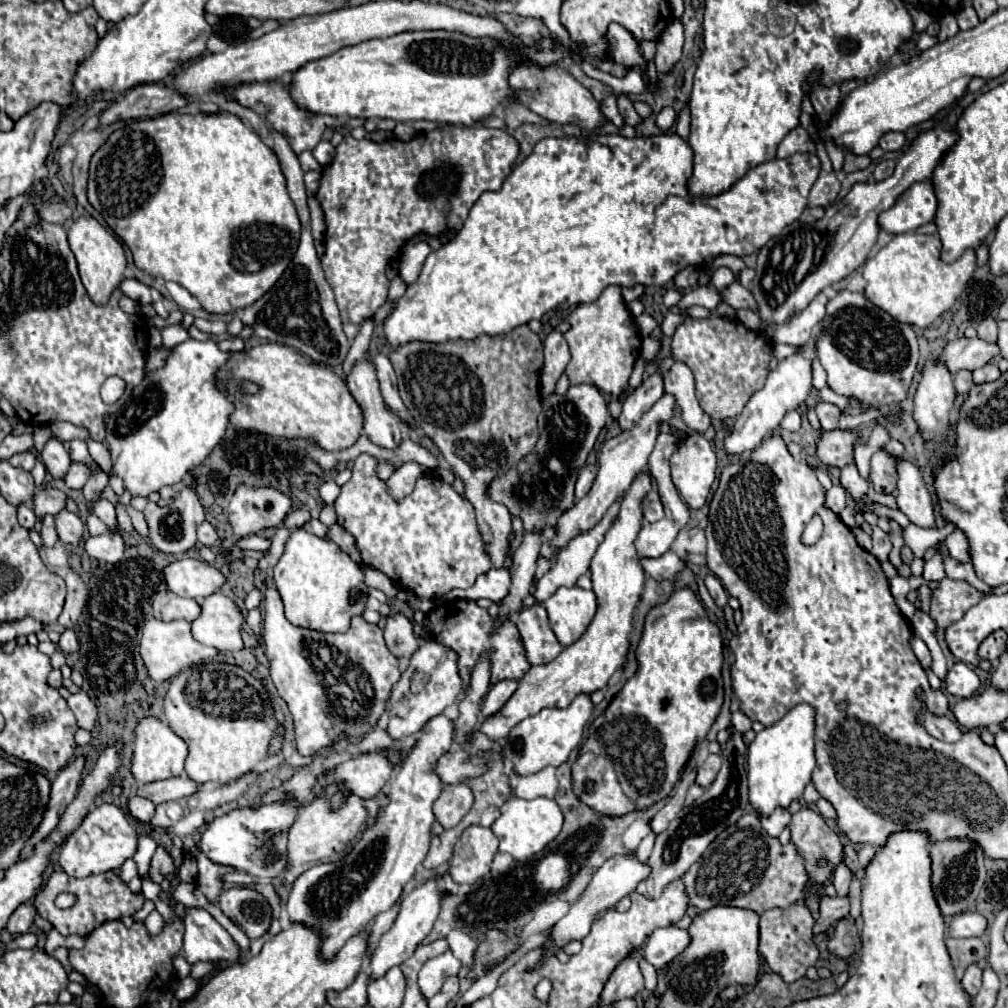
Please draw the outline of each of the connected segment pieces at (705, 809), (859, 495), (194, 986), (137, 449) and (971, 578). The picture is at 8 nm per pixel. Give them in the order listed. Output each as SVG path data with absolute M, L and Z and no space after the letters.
M734 728L728 730L730 730L730 738L720 752L722 768L716 780L712 782L712 786L708 786L704 794L690 808L686 808L678 818L674 818L666 828L666 832L656 836L656 846L648 858L648 866L652 872L636 888L642 896L658 898L672 880L684 876L684 872L704 854L708 844L720 832L724 832L724 828L736 824L736 820L744 814L744 810L748 810L748 784L746 784L746 766L744 766L748 748L740 732L736 732Z
M848 464L842 468L842 476L840 476L842 486L846 488L846 492L852 496L854 502L862 502L866 492L868 492L868 482L858 474L856 464Z
M191 976L180 979L180 985L174 991L174 996L180 1001L185 1002L194 997L198 992L199 986Z
M192 340L176 344L164 366L152 370L134 388L130 402L110 416L106 444L112 452L114 472L124 480L132 496L148 496L162 486L174 486L204 462L230 426L234 404L220 392L216 372L232 352L218 348L216 340Z
M940 542L938 548L940 548L942 554L946 556L946 558L944 558L944 570L946 570L946 576L948 576L948 578L966 580L966 582L970 582L974 588L978 588L980 592L988 592L988 590L990 590L988 584L984 584L982 580L976 578L976 574L974 574L974 570L972 570L972 564L970 564L970 562L968 562L968 564L960 564L958 560L952 560L952 556L948 556L948 548L946 548L944 542Z

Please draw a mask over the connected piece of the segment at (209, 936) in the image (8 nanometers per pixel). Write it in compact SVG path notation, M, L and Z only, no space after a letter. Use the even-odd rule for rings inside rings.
M188 908L184 916L184 958L190 964L218 960L218 962L238 962L240 948L234 938L206 912L198 908Z

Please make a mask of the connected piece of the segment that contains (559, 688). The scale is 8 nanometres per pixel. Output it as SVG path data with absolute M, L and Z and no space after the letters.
M642 472L634 478L628 492L622 496L620 512L614 518L612 526L604 534L602 544L598 546L590 570L592 570L592 590L598 598L598 612L594 620L590 622L588 630L582 634L582 638L570 646L566 646L556 660L540 666L532 666L526 676L520 680L516 692L510 696L510 700L504 704L504 708L488 718L482 720L482 724L476 728L476 732L482 732L488 736L488 740L500 740L508 736L508 732L524 718L534 716L546 706L566 708L580 692L592 694L596 690L606 688L610 676L616 672L620 664L626 660L628 652L628 634L632 630L632 616L634 608L640 600L642 588L644 588L644 570L640 568L640 558L634 548L634 540L642 528L642 500L652 490L652 478L650 472Z

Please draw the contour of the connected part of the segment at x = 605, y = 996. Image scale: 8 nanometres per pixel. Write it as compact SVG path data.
M632 952L624 962L618 964L618 968L612 972L600 994L600 1002L598 1002L600 1006L608 1006L614 1004L616 1000L632 998L644 988L644 978L638 966L640 958L642 958L640 952Z

